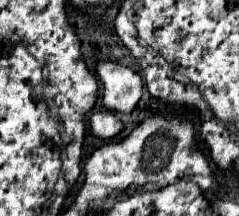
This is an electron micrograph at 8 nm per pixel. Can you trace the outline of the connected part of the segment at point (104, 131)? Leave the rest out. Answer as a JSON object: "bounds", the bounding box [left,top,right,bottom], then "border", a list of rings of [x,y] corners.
{"bounds":[91,114,123,138],"border":[[[93,114],[91,116],[91,130],[99,138],[115,138],[123,130],[123,122],[117,120],[115,114]]]}

